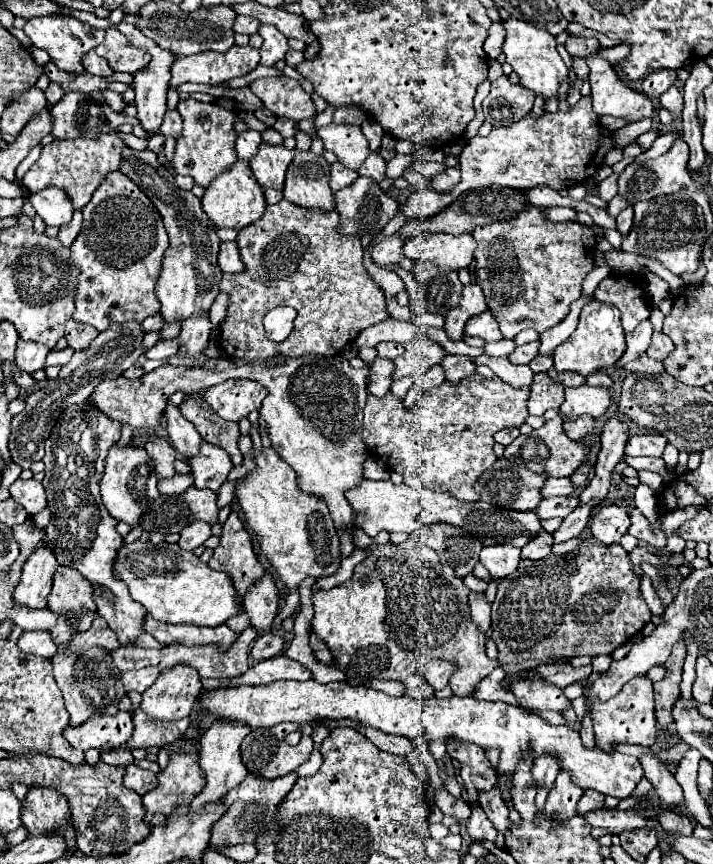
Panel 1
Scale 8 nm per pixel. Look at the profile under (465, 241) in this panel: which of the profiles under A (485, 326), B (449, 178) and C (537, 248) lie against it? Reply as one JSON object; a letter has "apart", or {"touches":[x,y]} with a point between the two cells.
{"A":"apart","B":"apart","C":{"touches":[476,246]}}

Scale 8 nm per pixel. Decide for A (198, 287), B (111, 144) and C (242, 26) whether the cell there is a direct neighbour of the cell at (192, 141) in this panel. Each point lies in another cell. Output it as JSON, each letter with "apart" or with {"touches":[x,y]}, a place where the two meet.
{"A":{"touches":[171,167]},"B":"apart","C":"apart"}

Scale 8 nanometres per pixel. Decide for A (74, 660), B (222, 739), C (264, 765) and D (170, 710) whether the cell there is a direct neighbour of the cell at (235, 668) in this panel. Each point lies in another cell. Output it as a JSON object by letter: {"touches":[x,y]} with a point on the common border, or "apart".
{"A":{"touches":[114,663]},"B":"apart","C":"apart","D":{"touches":[186,664]}}

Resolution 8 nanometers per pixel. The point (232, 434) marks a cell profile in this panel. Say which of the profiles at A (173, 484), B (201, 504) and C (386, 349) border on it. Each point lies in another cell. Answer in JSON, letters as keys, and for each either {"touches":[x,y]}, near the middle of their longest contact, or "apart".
{"A":"apart","B":"apart","C":"apart"}

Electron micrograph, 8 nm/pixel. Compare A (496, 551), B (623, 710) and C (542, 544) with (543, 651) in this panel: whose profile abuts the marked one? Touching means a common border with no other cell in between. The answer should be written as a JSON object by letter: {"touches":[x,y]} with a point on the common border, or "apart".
{"A":{"touches":[510,574]},"B":"apart","C":{"touches":[544,557]}}

